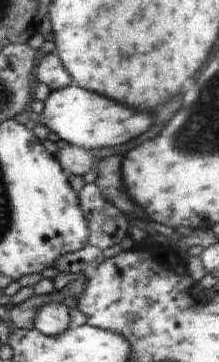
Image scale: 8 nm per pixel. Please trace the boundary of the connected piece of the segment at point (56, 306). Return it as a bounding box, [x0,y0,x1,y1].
[33,299,71,337]

